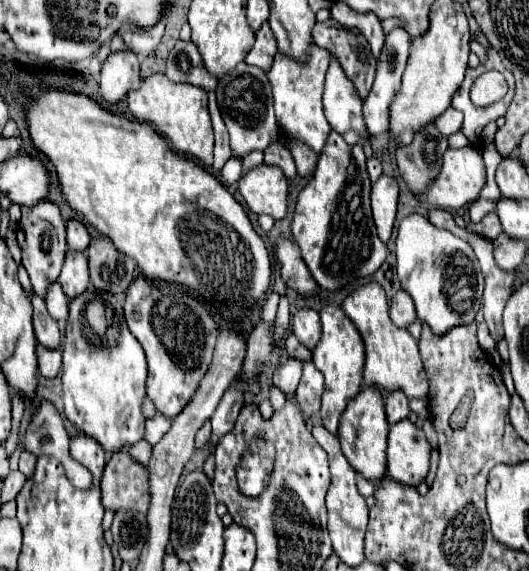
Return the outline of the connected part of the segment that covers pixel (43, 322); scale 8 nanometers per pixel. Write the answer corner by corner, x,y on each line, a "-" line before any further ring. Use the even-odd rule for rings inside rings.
33,315
33,327
39,345
43,345
45,349
59,349
61,333
57,321
51,315

